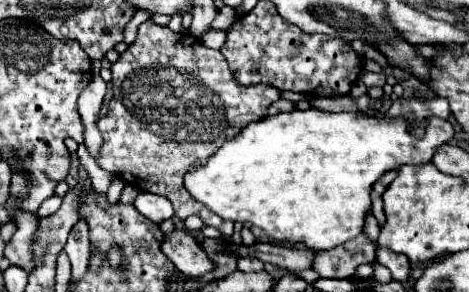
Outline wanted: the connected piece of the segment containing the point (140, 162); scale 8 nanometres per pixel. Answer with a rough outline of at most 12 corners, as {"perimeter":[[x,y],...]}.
{"perimeter":[[152,20],[112,64],[98,166],[230,224],[184,174],[280,90]]}

